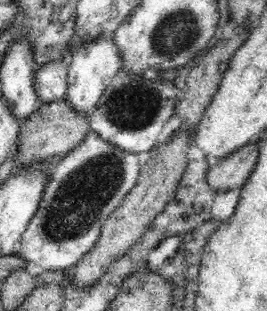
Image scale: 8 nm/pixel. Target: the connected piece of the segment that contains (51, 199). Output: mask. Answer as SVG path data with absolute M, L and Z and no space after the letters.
M89 131L88 135L67 153L67 156L54 165L51 182L44 190L40 206L22 234L18 255L45 271L72 269L95 246L105 221L136 186L140 170L137 153L125 152L124 149L109 144L96 132Z

